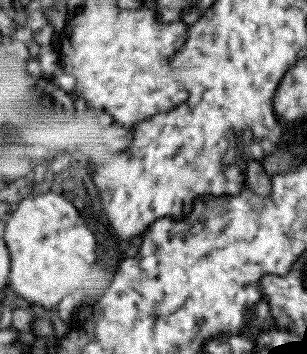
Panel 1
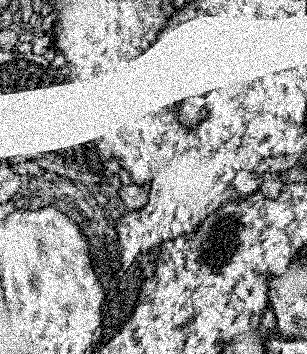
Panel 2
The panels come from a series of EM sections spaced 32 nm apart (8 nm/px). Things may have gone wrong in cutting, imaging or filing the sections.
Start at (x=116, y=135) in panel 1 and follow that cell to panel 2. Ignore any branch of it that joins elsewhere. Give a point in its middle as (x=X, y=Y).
(x=135, y=197)

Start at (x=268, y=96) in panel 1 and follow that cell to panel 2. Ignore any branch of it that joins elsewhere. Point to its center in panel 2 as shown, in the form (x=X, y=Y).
(x=256, y=89)

